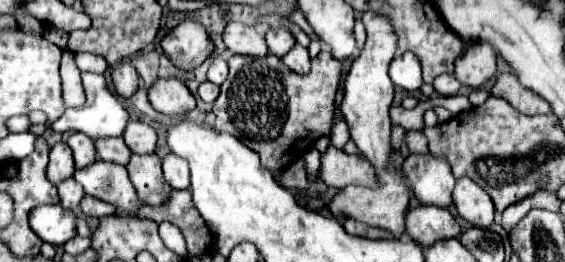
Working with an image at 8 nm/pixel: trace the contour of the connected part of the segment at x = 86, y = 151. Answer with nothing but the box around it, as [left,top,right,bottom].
[68,132,96,168]

